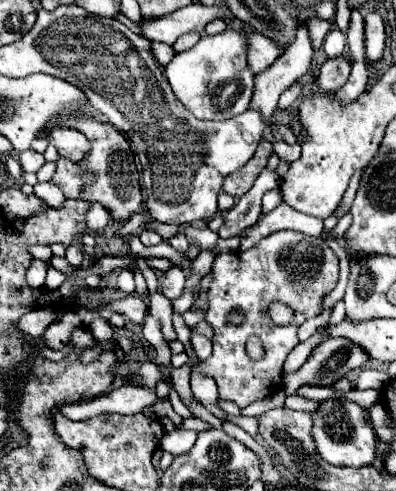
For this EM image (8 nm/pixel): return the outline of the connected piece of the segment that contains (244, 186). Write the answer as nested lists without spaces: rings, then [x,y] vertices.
[[[260,140],[256,154],[248,160],[246,166],[242,166],[240,170],[236,170],[230,176],[226,176],[222,190],[235,199],[242,197],[248,192],[248,188],[252,188],[256,176],[266,168],[266,162],[268,162],[270,154],[272,154],[272,144],[266,142],[266,140]]]

